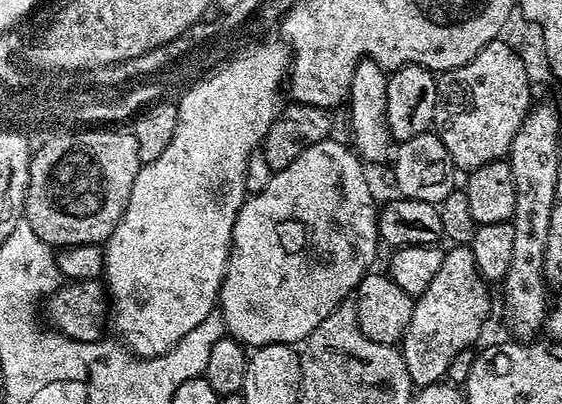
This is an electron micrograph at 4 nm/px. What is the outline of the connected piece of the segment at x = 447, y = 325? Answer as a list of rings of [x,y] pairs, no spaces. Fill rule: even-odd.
[[[452,245],[443,255],[437,277],[429,283],[429,288],[425,288],[425,292],[415,299],[413,320],[409,320],[409,328],[401,343],[401,353],[405,368],[409,368],[412,387],[422,388],[444,381],[449,364],[453,364],[453,356],[476,345],[474,342],[478,340],[479,333],[487,322],[487,313],[491,310],[491,294],[487,289],[488,283],[479,273],[470,245]]]

